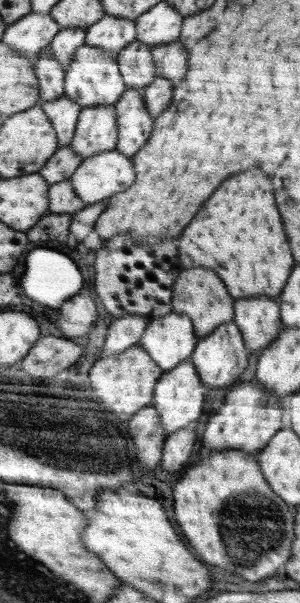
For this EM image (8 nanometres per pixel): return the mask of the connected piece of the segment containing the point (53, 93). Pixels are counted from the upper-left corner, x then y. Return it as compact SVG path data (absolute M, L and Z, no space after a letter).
M50 49L39 54L35 65L36 77L40 84L40 106L47 101L55 100L64 95L65 68L55 60Z

